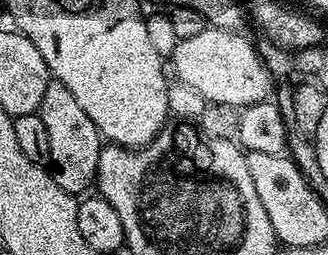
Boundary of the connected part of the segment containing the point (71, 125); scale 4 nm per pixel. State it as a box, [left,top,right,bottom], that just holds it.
[38,78,100,194]

